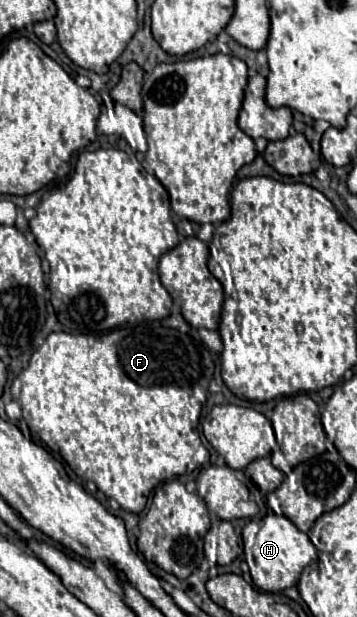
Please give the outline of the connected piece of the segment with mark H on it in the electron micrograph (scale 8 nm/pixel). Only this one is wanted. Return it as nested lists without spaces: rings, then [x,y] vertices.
[[[269,508],[265,517],[254,518],[242,532],[243,550],[253,584],[264,592],[280,592],[296,586],[300,572],[316,560],[316,548],[286,516],[276,516]]]

